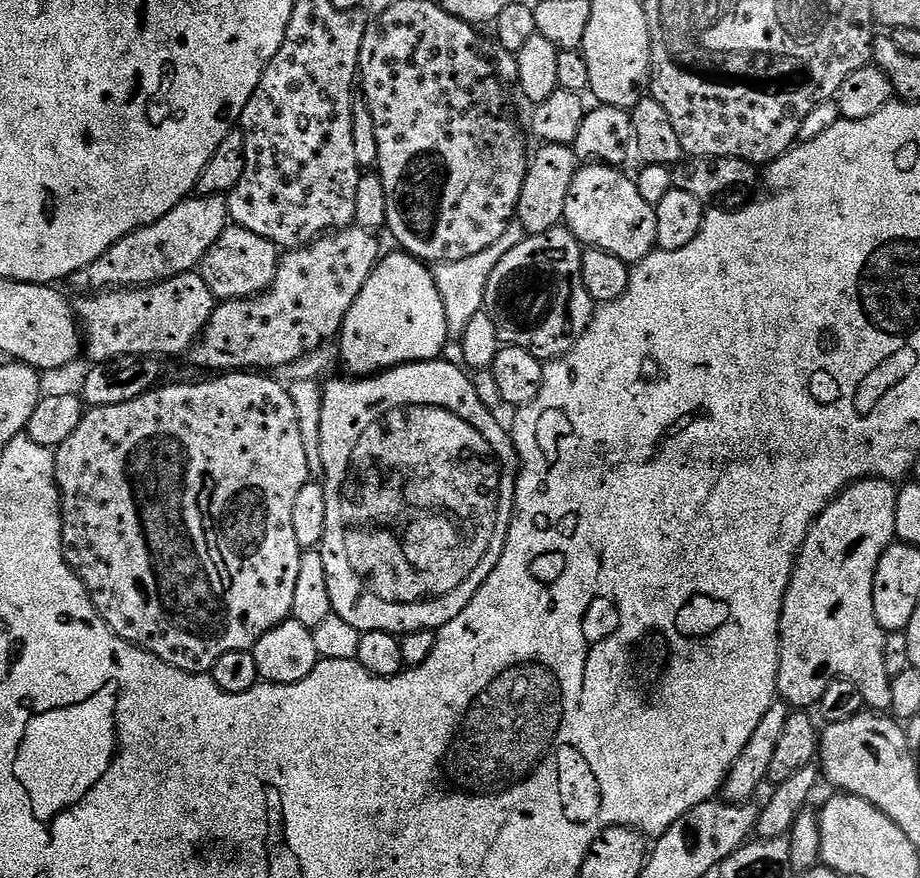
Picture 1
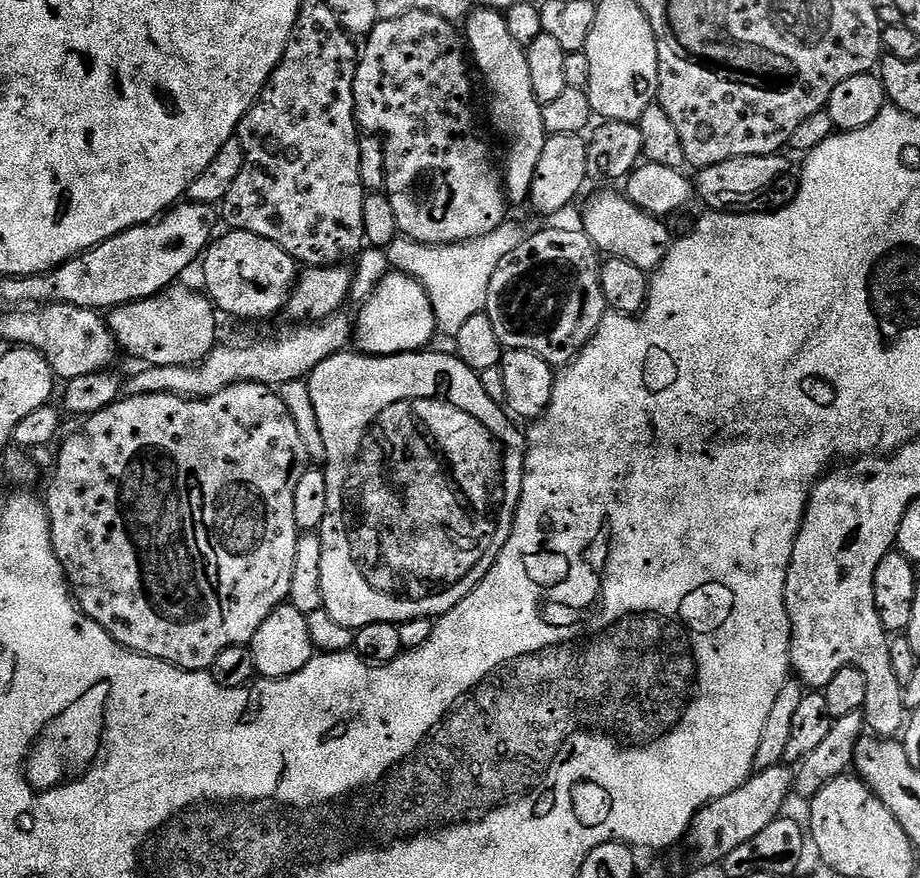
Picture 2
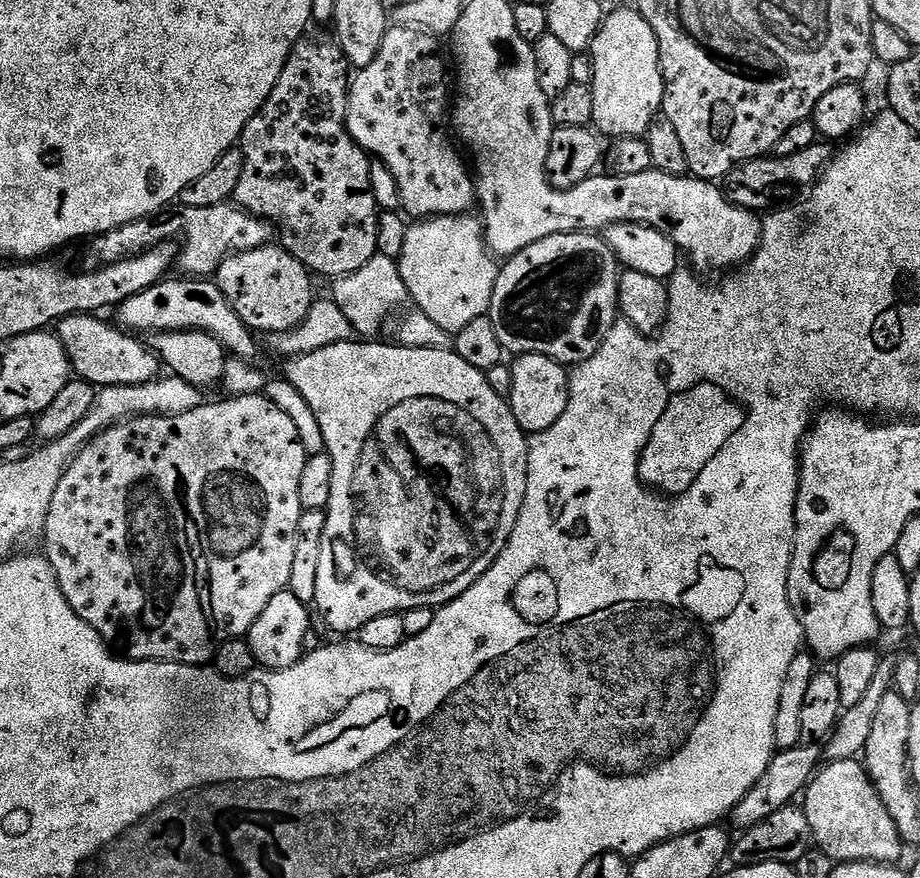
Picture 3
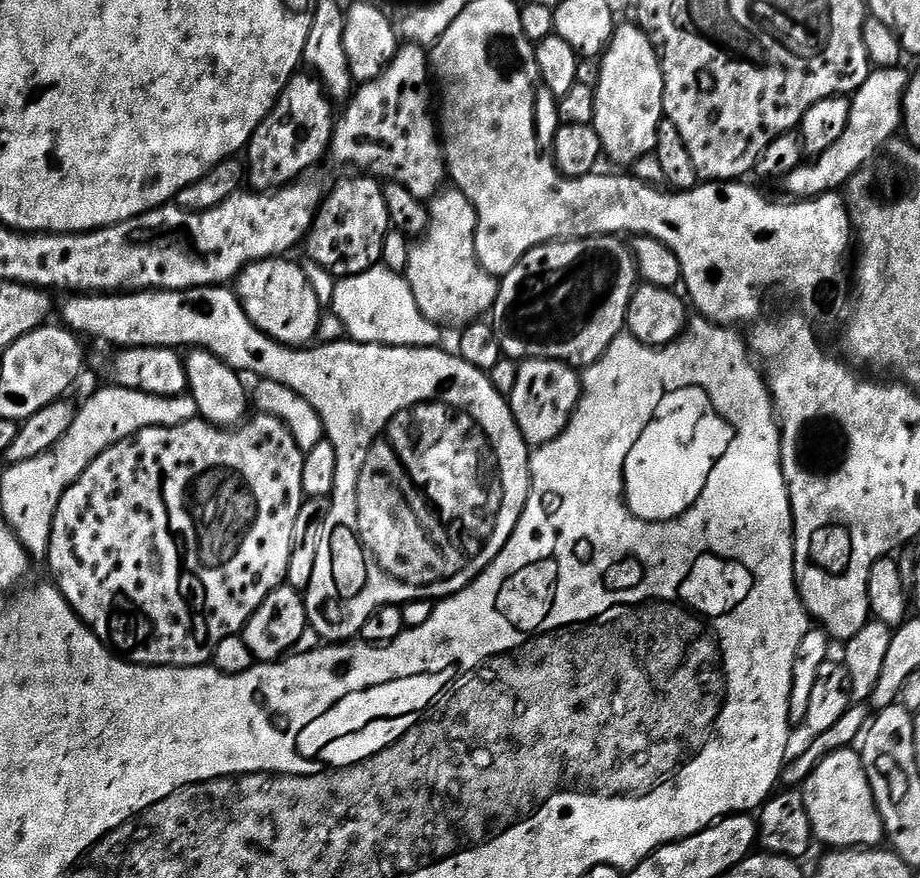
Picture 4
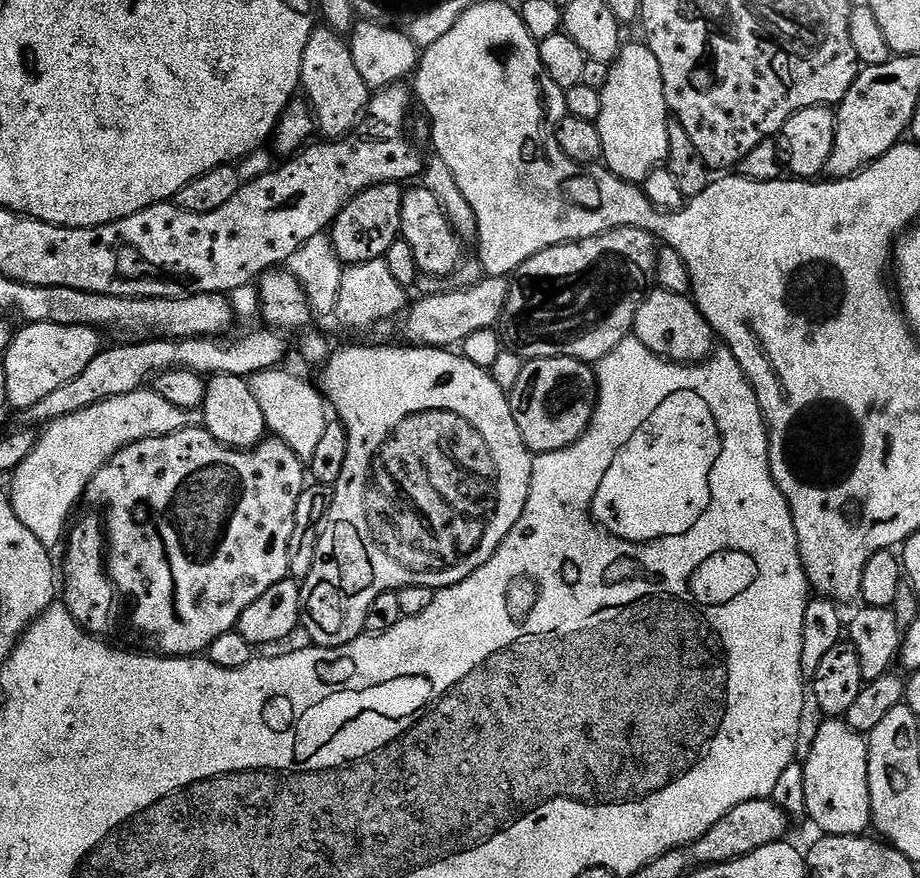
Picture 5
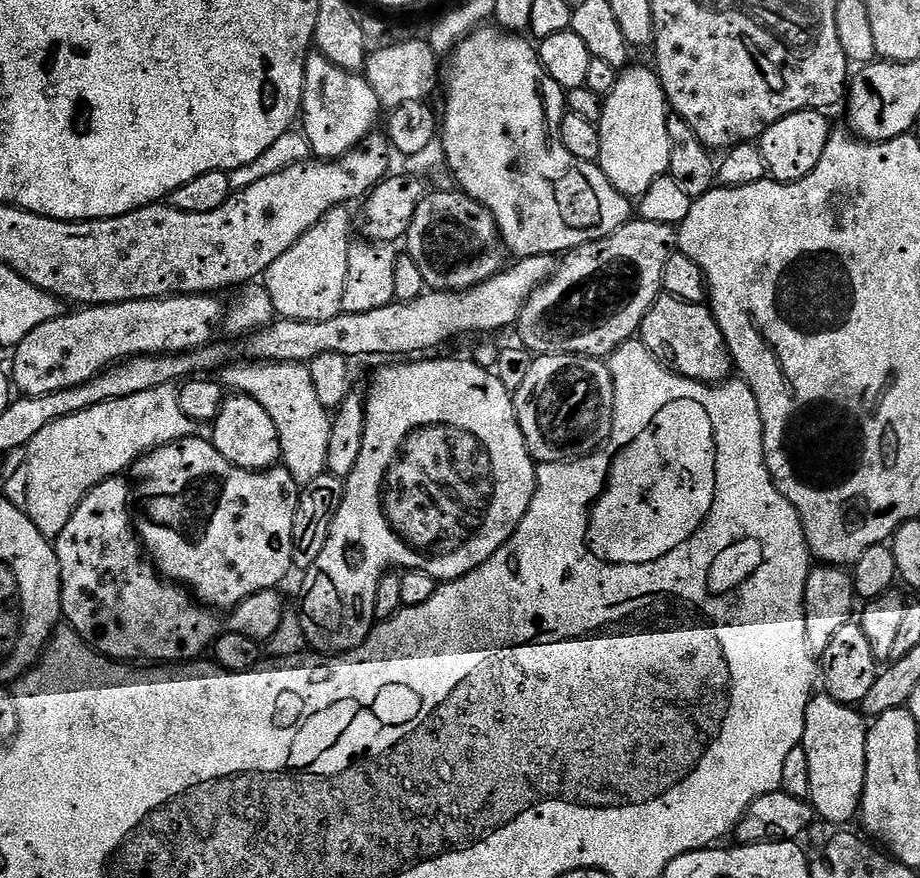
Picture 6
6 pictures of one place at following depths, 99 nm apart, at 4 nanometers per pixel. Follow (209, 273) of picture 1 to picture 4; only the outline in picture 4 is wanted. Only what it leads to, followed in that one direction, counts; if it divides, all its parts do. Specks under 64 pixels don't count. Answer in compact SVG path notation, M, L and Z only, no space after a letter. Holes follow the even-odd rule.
M292 258L259 260L246 265L234 281L234 291L240 300L240 305L244 307L244 312L250 318L250 322L254 322L254 326L258 326L258 330L262 330L280 344L287 344L289 348L302 348L311 345L317 339L322 305L318 302L318 294L314 294L314 286L310 286L303 267L288 259Z

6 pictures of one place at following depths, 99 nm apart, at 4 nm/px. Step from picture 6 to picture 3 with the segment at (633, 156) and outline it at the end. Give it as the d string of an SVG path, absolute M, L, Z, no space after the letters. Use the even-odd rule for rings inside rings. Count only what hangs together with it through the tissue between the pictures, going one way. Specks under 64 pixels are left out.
M635 7L609 11L604 25L594 38L590 55L594 62L595 131L604 138L644 137L652 119L661 115L664 107L664 75L660 72L658 38Z

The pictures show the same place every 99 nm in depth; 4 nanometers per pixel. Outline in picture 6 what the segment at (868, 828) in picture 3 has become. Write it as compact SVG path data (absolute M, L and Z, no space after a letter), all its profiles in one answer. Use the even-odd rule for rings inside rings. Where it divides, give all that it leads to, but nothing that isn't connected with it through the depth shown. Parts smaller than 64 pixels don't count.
M827 694L813 695L806 706L802 746L810 762L808 800L813 813L828 824L848 826L857 819L866 782L866 742L869 725L855 707L839 704Z

